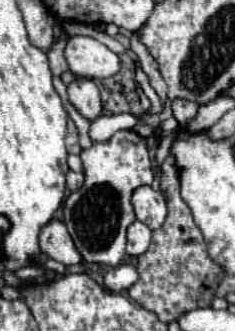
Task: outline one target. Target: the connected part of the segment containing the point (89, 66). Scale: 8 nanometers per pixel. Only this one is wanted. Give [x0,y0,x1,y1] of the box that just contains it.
[63,37,121,79]

